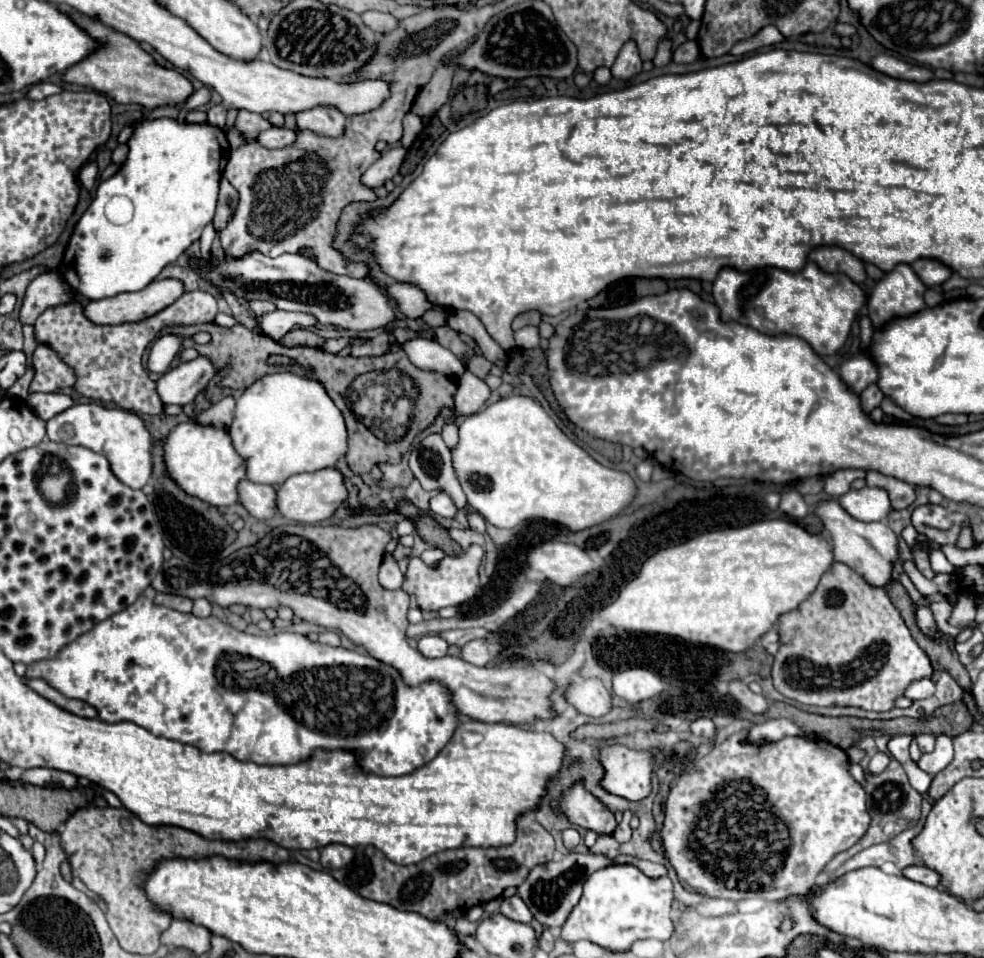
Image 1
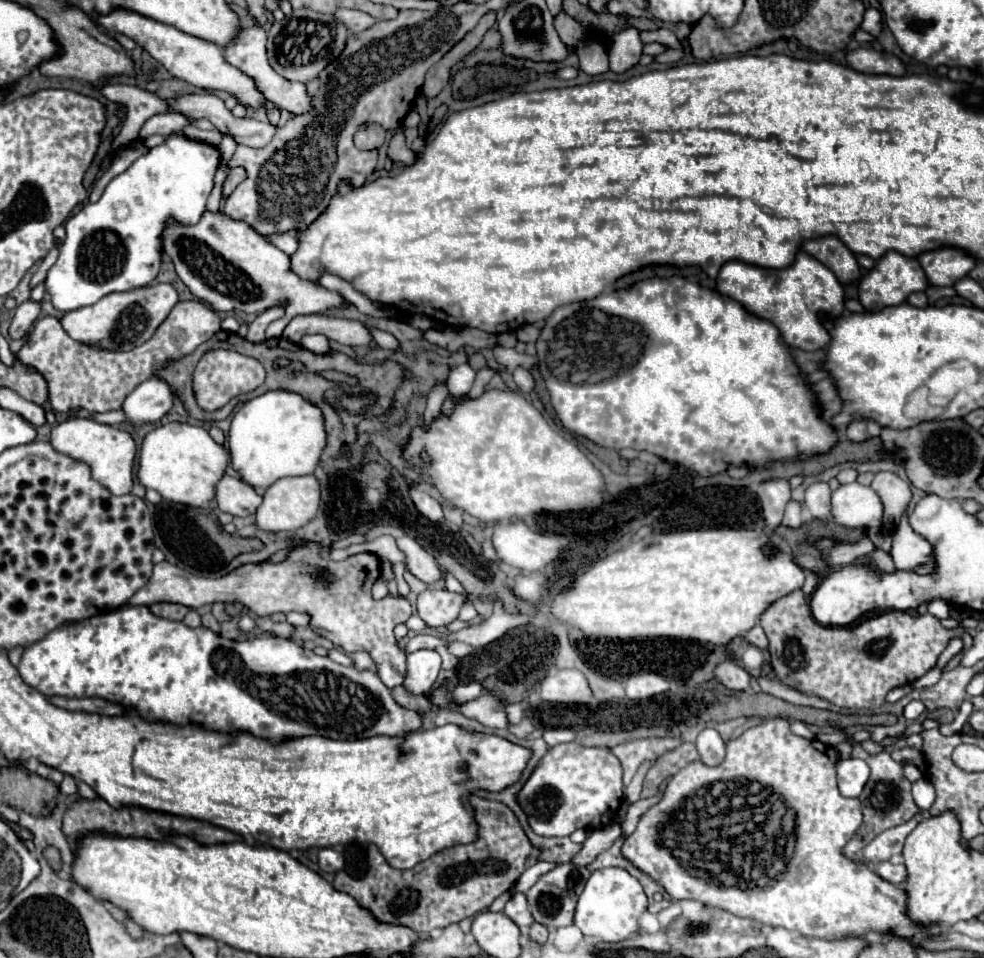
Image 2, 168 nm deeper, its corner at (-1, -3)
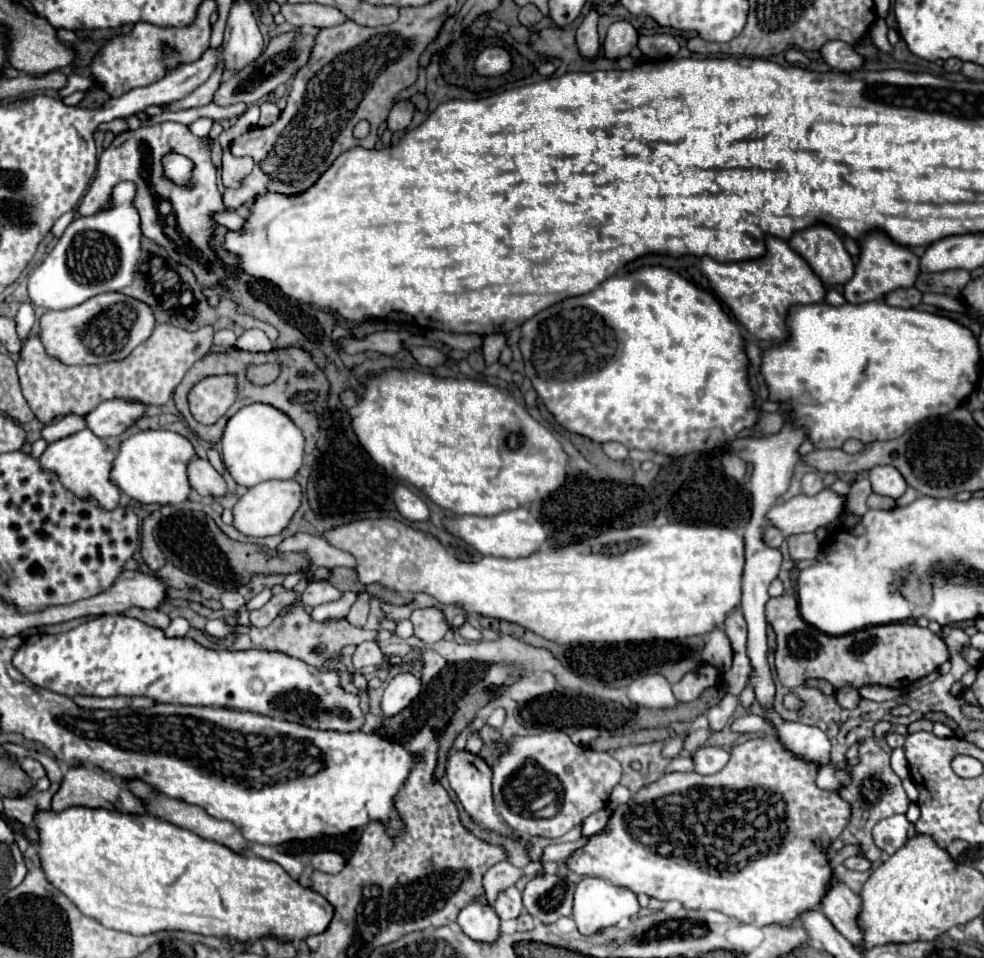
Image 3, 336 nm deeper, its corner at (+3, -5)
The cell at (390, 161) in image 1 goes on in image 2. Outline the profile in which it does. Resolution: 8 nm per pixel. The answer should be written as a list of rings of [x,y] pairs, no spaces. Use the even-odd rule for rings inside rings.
[[[401,130],[393,132],[393,138],[389,142],[389,156],[393,162],[403,162],[403,164],[411,164],[415,162],[415,154],[405,146],[405,134]]]

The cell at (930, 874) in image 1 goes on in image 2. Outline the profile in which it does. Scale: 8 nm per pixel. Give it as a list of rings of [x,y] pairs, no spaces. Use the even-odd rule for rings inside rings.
[[[881,862],[875,868],[875,874],[879,874],[883,880],[893,882],[893,884],[903,884],[907,878],[907,870],[903,864],[891,864],[891,862]]]

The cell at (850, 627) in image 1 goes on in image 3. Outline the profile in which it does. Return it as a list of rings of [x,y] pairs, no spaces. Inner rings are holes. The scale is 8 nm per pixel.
[[[791,594],[771,598],[765,606],[765,616],[777,636],[775,670],[779,682],[787,688],[797,688],[805,680],[823,678],[831,682],[835,688],[835,700],[845,710],[859,706],[863,700],[859,690],[863,686],[877,684],[899,690],[921,680],[949,660],[947,644],[929,628],[921,628],[917,624],[895,622],[869,626],[845,636],[829,636],[801,618],[797,598]]]

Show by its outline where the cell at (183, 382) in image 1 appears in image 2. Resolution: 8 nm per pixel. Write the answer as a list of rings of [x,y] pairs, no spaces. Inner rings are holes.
[[[147,380],[139,384],[121,404],[125,420],[133,426],[145,426],[157,422],[163,414],[169,412],[175,394],[163,380]]]

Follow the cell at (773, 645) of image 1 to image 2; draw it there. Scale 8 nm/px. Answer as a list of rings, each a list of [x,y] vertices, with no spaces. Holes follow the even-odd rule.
[[[755,624],[755,626],[745,634],[745,640],[747,640],[749,644],[761,648],[761,650],[765,650],[765,648],[769,646],[769,644],[767,644],[767,636],[765,636],[765,632],[763,632],[763,628],[761,628],[759,624]]]

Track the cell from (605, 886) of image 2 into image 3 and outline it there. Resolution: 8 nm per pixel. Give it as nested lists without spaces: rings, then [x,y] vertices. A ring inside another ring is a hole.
[[[589,876],[589,878],[583,878],[583,880],[577,884],[575,902],[573,902],[573,918],[575,918],[577,930],[579,930],[581,934],[593,936],[595,932],[601,932],[603,928],[617,926],[617,922],[635,916],[635,914],[639,912],[639,908],[641,908],[641,906],[639,906],[639,902],[637,902],[637,896],[635,896],[631,890],[619,888],[619,886],[611,884],[609,880]]]

